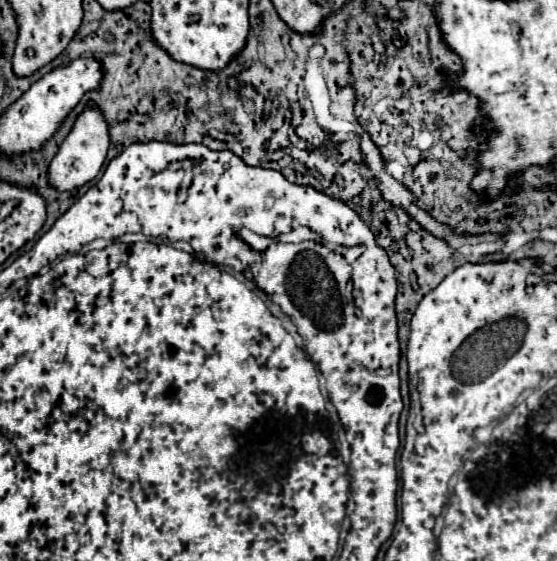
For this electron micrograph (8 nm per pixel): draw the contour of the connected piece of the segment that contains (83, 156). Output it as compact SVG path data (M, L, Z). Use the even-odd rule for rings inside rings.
M89 103L87 109L75 121L75 127L71 129L71 133L67 135L67 139L63 141L63 145L59 147L57 155L53 157L53 161L47 169L49 185L57 191L73 191L73 189L93 181L105 161L107 149L109 149L107 123L103 119L103 113L95 107L95 103Z

